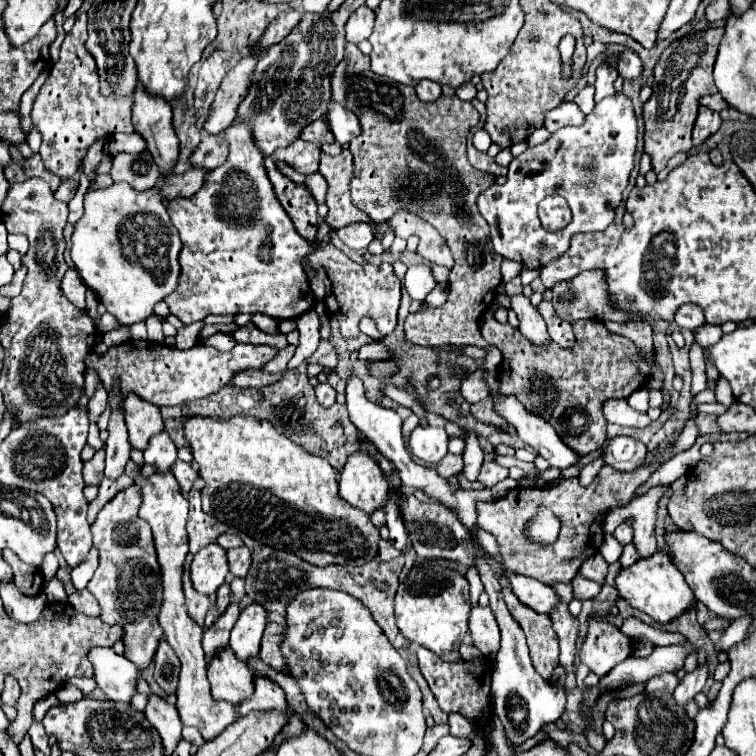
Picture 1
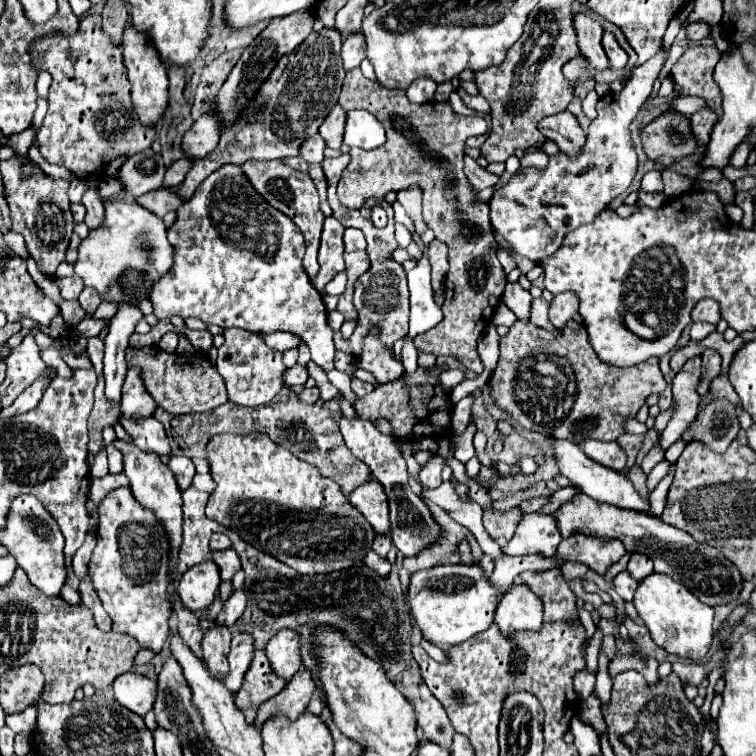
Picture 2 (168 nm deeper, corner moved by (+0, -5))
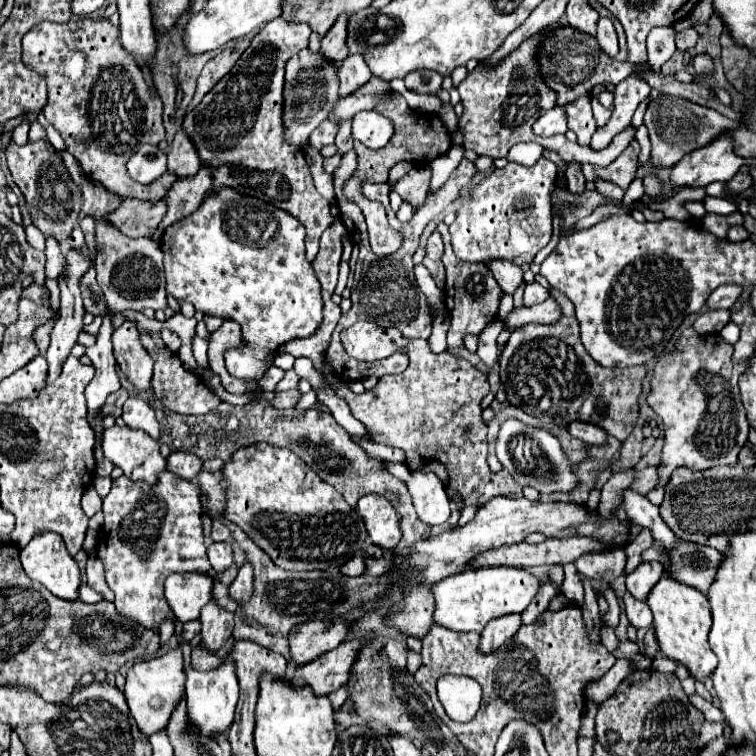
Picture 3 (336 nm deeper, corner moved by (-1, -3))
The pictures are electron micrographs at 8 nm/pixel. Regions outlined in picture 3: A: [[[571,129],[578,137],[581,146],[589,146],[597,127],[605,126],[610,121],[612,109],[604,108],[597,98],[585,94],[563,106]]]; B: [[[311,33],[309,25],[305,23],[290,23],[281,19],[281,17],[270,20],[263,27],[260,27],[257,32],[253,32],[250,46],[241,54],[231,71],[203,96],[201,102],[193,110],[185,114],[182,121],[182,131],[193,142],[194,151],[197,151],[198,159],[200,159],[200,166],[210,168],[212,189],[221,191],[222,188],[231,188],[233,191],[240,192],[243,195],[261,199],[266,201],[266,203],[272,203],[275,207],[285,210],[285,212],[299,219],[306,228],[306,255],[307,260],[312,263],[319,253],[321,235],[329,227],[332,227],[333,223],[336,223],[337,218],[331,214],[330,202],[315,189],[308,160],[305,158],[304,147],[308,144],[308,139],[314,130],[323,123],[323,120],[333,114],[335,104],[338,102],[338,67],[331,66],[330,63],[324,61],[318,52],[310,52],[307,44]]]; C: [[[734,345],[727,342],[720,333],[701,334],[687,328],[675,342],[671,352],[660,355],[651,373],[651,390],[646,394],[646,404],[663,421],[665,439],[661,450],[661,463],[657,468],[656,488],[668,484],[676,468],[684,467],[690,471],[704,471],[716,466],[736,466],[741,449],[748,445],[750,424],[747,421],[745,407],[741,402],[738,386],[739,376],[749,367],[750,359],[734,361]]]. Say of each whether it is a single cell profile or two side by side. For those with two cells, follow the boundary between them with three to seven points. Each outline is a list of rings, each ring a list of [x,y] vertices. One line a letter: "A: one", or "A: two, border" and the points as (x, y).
A: two, border (592, 96), (591, 111), (598, 126)
B: two, border (307, 49), (303, 48), (285, 63), (283, 77), (284, 138), (303, 149)
C: one

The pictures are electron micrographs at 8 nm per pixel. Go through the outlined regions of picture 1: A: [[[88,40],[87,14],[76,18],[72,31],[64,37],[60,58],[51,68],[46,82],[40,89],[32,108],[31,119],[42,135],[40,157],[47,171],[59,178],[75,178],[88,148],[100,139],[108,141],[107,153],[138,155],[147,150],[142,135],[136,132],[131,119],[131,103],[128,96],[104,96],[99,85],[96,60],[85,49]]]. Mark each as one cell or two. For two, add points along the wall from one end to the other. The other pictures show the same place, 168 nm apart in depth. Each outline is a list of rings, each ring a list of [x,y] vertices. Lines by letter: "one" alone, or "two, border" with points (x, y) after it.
A: two, border (135, 131), (130, 133), (115, 132), (107, 140)

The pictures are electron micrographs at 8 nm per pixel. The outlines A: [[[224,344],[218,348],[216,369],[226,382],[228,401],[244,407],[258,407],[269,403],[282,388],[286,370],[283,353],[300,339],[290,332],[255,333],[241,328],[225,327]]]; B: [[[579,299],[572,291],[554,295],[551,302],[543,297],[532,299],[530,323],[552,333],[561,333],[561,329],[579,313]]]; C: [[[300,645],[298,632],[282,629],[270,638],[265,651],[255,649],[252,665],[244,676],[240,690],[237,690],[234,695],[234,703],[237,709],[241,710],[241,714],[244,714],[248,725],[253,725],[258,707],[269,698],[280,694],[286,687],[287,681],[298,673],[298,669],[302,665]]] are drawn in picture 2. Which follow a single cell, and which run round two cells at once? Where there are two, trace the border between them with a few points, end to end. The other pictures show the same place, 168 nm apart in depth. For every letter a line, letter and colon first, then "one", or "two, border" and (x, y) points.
A: two, border (258, 334), (271, 349), (276, 349), (282, 353)
B: two, border (549, 302), (548, 319), (560, 329)
C: two, border (265, 651), (265, 656), (271, 669), (287, 680)

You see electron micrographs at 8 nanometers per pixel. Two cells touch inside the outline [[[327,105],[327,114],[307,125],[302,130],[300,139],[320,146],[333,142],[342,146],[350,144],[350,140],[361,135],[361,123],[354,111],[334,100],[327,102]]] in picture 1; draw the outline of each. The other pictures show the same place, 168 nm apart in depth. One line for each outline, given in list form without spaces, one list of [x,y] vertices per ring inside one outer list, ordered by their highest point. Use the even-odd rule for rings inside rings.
[[[334,100],[327,102],[327,105],[328,111],[325,114],[325,120],[327,120],[329,129],[332,130],[335,142],[341,146],[350,144],[350,140],[361,135],[361,123],[354,111]]]
[[[325,116],[320,117],[320,119],[316,119],[316,121],[312,121],[310,125],[307,125],[304,130],[302,130],[300,139],[306,142],[314,142],[320,146],[335,142],[332,130],[329,129]]]

